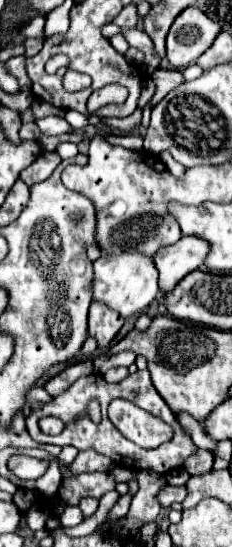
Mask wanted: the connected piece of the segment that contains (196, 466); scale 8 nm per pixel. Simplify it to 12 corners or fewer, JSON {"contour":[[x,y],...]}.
{"contour":[[196,450],[186,462],[184,470],[202,474],[212,468],[214,454]]}

